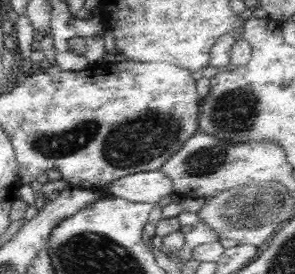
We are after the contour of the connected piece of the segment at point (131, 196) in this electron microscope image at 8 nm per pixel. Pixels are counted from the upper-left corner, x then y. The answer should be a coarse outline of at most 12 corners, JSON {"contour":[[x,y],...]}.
{"contour":[[162,170],[135,172],[107,190],[128,201],[155,205],[173,191]]}

